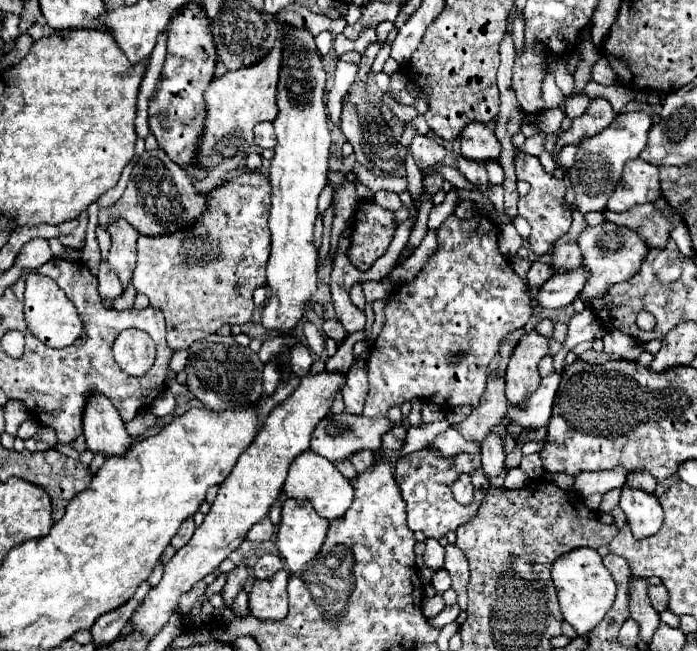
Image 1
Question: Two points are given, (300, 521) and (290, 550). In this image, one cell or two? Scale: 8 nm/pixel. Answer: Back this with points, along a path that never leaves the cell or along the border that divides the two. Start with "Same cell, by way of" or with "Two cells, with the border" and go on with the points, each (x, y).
Same cell, by way of (295, 536)

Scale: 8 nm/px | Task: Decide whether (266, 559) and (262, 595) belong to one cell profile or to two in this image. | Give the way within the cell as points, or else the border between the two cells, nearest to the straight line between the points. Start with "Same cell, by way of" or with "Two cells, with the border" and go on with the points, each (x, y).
Two cells, with the border (255, 579), (271, 578), (271, 576), (274, 576), (279, 570), (285, 568)

